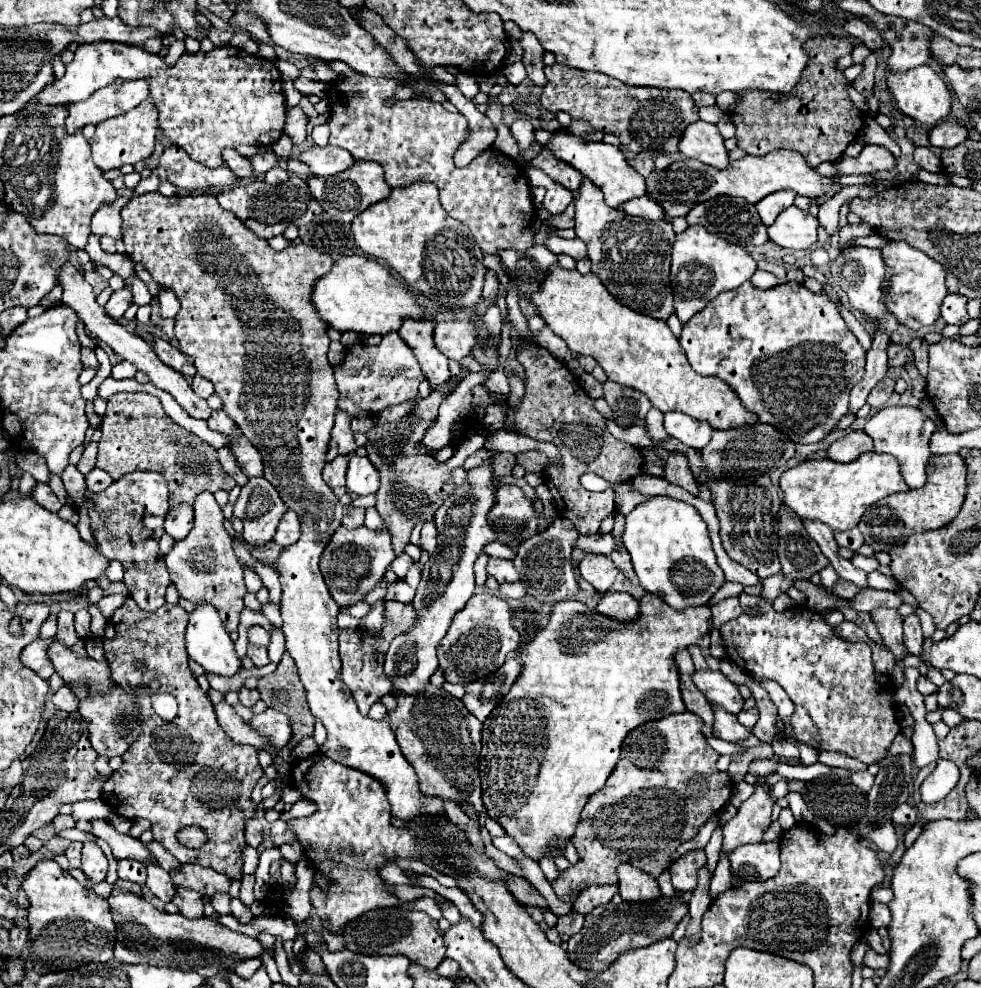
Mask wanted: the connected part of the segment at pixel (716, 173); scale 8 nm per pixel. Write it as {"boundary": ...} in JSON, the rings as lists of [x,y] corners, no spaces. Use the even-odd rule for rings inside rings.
{"boundary":[[[772,150],[764,156],[746,156],[742,160],[730,162],[728,168],[724,170],[716,170],[712,166],[706,166],[698,160],[690,160],[690,158],[680,158],[676,162],[672,162],[666,170],[662,172],[652,172],[646,178],[648,184],[648,194],[658,200],[668,216],[668,220],[676,218],[676,216],[686,216],[688,210],[704,200],[710,200],[714,196],[740,196],[752,204],[756,204],[758,200],[762,200],[764,196],[778,192],[778,190],[794,190],[802,196],[824,196],[830,188],[834,188],[838,184],[838,178],[830,178],[830,176],[820,176],[816,172],[816,168],[808,166],[806,158],[800,152],[794,150]]]}

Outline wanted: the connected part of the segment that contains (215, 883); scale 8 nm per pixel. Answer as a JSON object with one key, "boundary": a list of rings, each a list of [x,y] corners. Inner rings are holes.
{"boundary":[[[180,866],[170,872],[172,884],[176,888],[196,890],[204,896],[214,896],[216,892],[228,892],[230,890],[230,878],[224,874],[218,874],[208,868],[198,866]]]}

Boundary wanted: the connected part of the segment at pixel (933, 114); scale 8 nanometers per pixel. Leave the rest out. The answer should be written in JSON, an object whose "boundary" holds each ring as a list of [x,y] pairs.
{"boundary":[[[928,64],[908,70],[904,74],[888,74],[886,82],[888,82],[888,88],[890,88],[900,112],[910,116],[914,122],[918,122],[922,126],[936,126],[940,120],[944,120],[950,114],[952,94],[948,90],[948,86],[944,84],[944,80]]]}

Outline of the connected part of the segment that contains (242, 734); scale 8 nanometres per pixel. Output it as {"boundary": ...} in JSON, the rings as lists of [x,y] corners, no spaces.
{"boundary":[[[222,702],[218,704],[216,708],[216,718],[220,722],[220,728],[234,740],[234,742],[240,742],[240,744],[252,744],[256,748],[262,748],[266,744],[266,738],[258,736],[234,710],[230,704]]]}

